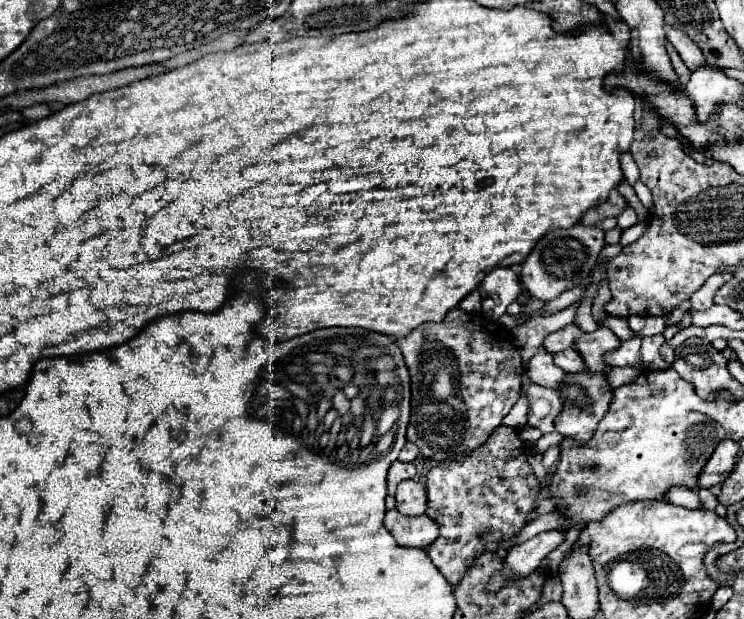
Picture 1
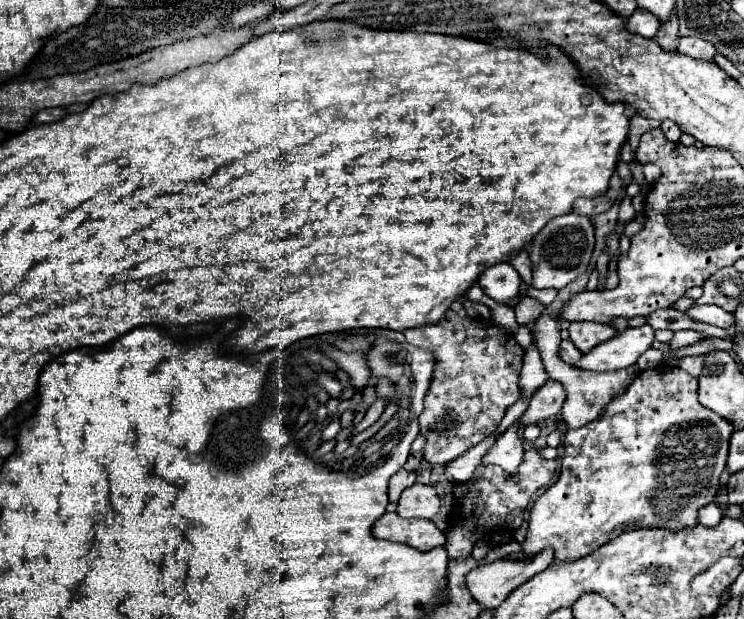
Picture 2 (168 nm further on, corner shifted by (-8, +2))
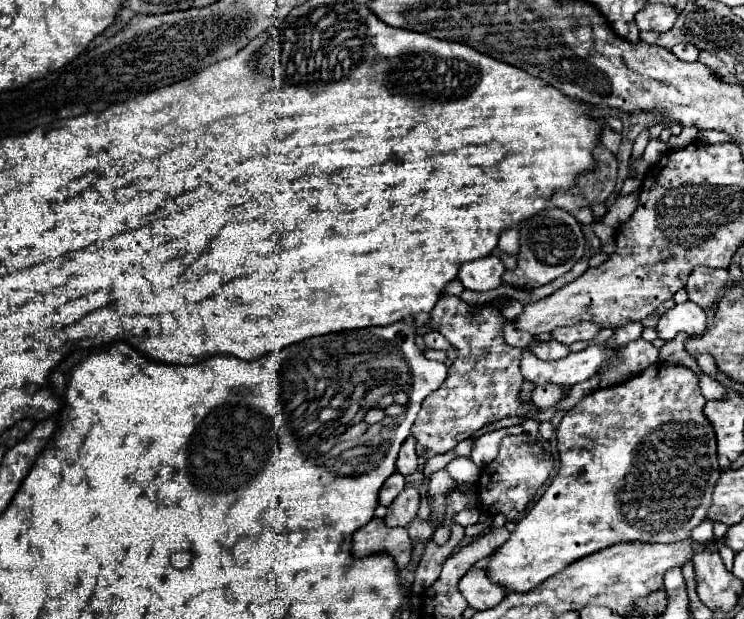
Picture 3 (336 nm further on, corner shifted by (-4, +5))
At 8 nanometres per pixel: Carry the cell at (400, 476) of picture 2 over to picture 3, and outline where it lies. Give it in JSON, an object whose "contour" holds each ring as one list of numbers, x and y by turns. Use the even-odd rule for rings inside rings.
{"contour":[[394,472,386,482,384,482,384,486,380,488,380,492,378,492,378,504,380,506,390,506,392,504,392,500,404,490,404,476,402,474,398,474,398,472]]}

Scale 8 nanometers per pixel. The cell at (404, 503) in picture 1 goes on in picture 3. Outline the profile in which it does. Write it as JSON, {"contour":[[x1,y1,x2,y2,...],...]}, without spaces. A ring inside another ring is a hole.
{"contour":[[412,486,404,488,398,498,388,506,388,512,384,516,386,526,408,526,416,514,418,514,418,506,420,506,420,492]]}

